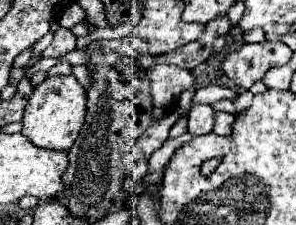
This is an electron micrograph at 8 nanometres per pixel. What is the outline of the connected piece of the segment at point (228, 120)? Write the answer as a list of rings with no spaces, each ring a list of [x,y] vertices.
[[[216,113],[216,121],[214,121],[212,133],[228,135],[230,129],[232,129],[232,121],[234,121],[234,115],[230,115],[230,113]]]

